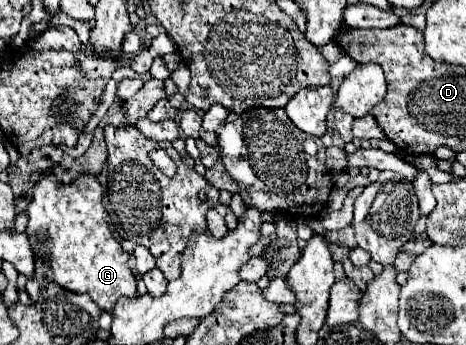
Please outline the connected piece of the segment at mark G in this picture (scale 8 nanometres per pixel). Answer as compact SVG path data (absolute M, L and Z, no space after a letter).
M54 175L42 177L34 185L26 213L30 217L26 233L36 259L34 275L26 287L30 299L36 299L44 281L56 281L74 293L88 293L104 311L112 311L122 295L136 297L136 277L128 267L130 255L110 231L110 217L102 205L102 187L94 175L82 175L72 183L58 183Z

